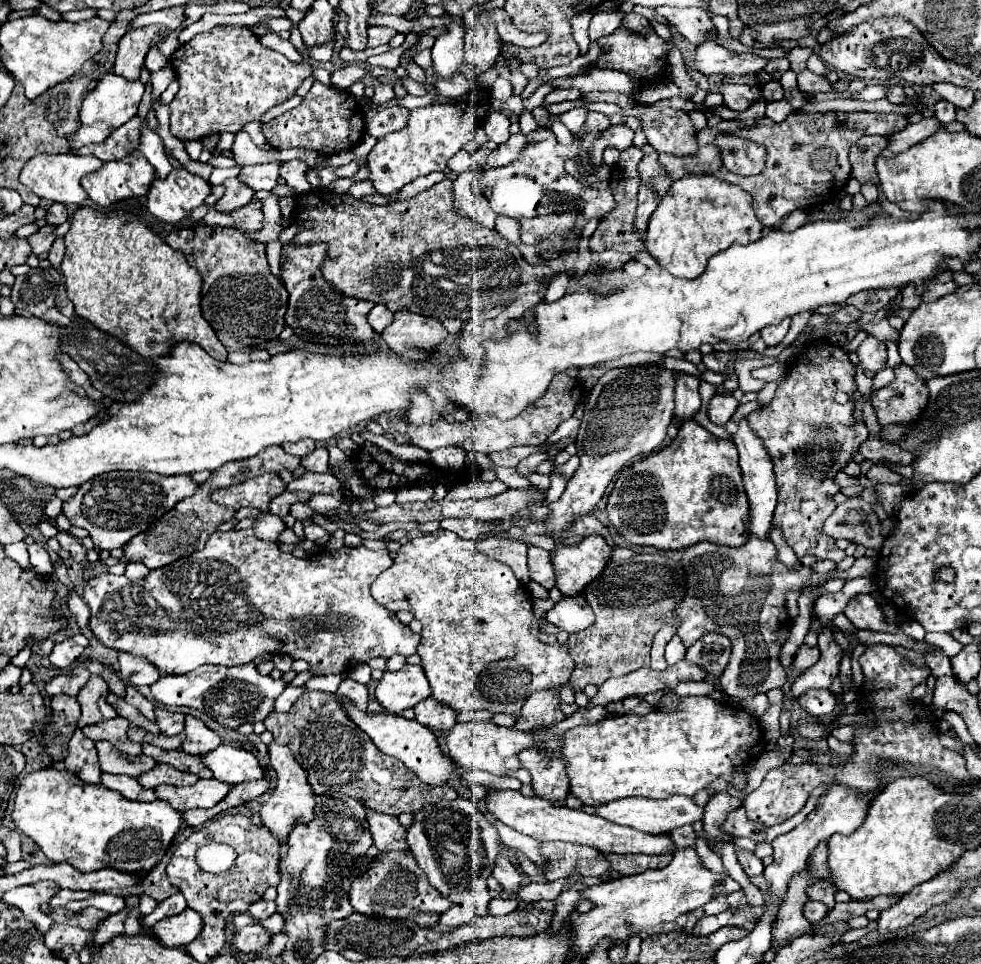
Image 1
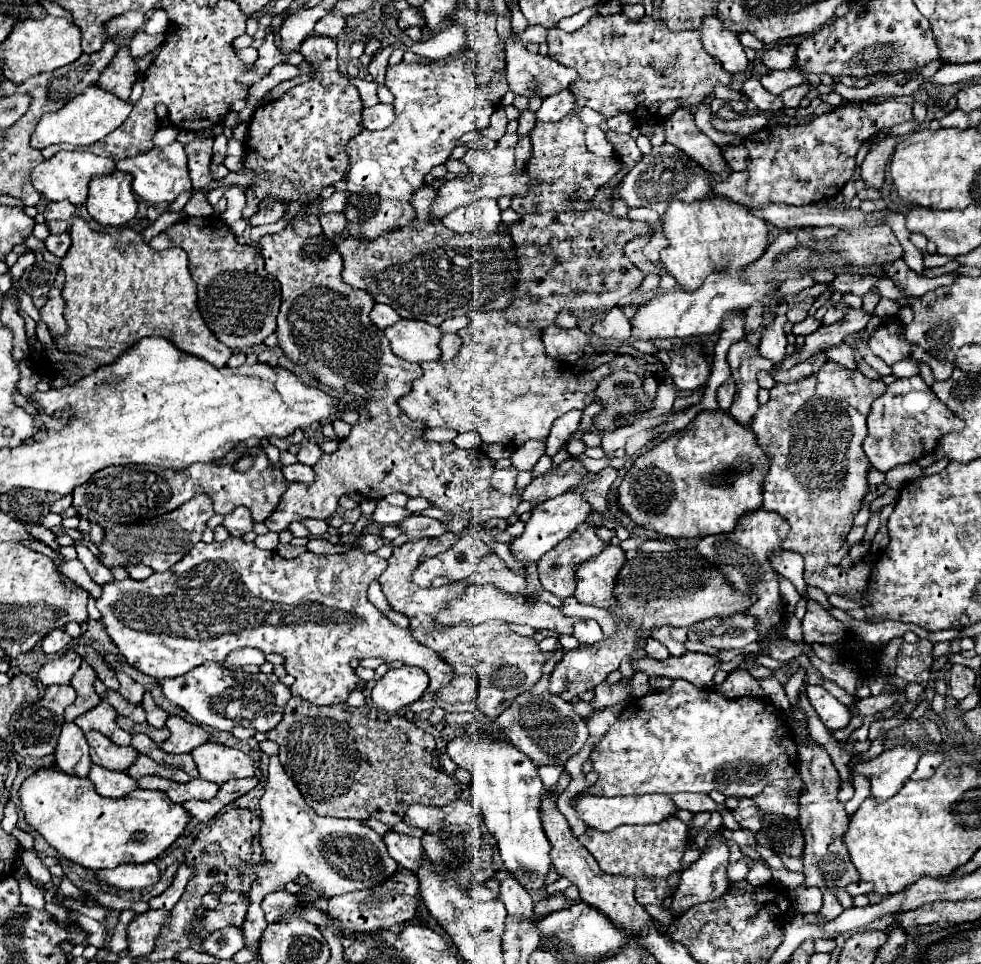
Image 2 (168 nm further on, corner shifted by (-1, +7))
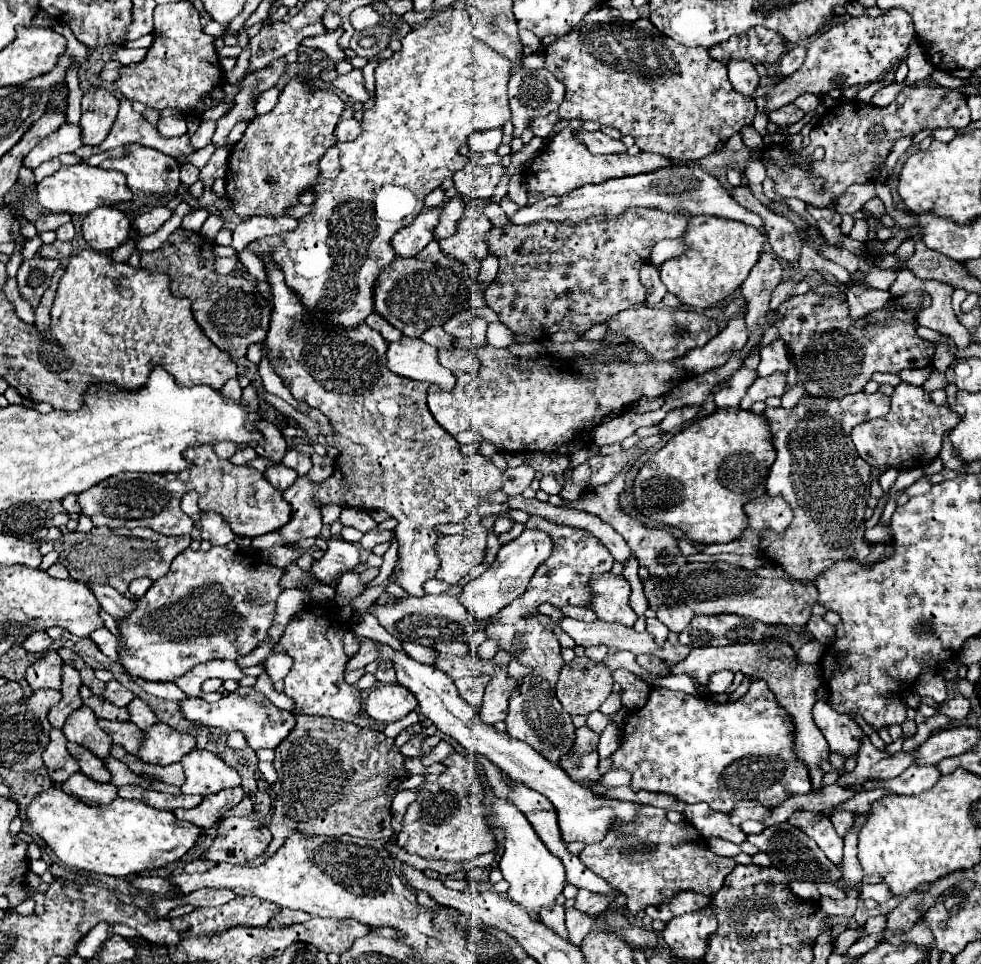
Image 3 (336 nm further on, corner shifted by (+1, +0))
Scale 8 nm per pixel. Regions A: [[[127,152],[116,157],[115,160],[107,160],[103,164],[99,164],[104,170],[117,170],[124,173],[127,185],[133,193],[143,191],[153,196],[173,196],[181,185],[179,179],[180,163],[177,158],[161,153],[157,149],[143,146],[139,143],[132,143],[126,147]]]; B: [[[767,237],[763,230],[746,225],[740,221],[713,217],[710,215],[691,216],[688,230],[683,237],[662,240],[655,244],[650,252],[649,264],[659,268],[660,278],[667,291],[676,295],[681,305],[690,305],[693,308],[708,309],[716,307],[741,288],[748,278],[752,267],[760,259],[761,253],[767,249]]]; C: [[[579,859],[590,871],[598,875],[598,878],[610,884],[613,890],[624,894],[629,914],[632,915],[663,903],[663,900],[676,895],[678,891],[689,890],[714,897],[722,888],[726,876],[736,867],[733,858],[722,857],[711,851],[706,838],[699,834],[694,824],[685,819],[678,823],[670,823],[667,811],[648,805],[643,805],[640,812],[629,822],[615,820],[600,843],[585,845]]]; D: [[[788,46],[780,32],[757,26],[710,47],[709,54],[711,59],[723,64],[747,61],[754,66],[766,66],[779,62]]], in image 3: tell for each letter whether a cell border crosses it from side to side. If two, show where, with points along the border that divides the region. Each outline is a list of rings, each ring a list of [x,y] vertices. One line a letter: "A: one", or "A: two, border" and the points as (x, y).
A: one
B: two, border (683, 237), (686, 250), (682, 254), (666, 259), (658, 267)
C: one
D: one

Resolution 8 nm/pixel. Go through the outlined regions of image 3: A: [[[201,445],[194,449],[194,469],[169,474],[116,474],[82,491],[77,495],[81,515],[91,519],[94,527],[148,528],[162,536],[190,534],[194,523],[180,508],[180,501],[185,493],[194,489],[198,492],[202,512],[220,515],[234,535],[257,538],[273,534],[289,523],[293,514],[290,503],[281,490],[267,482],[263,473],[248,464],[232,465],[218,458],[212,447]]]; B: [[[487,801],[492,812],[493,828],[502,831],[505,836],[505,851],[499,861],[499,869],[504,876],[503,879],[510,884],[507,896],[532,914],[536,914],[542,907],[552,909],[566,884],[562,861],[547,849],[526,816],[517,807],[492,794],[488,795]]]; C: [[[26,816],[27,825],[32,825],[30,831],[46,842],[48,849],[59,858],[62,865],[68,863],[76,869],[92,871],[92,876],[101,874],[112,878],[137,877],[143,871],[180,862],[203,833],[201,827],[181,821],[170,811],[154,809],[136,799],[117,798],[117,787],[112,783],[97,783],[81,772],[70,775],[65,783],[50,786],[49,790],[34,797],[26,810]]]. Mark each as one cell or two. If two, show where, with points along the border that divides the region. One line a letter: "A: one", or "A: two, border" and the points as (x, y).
A: one
B: one
C: two, border (59, 786), (60, 789), (68, 794), (90, 805), (105, 804), (117, 798)

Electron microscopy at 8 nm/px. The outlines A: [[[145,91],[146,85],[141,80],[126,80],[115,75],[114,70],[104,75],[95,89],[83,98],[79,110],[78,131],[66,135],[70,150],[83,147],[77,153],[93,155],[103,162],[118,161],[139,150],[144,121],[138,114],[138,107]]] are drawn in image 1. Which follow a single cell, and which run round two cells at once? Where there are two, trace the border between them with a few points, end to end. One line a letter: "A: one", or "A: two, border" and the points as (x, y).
A: two, border (137, 114), (135, 113), (100, 142), (87, 144), (83, 147)

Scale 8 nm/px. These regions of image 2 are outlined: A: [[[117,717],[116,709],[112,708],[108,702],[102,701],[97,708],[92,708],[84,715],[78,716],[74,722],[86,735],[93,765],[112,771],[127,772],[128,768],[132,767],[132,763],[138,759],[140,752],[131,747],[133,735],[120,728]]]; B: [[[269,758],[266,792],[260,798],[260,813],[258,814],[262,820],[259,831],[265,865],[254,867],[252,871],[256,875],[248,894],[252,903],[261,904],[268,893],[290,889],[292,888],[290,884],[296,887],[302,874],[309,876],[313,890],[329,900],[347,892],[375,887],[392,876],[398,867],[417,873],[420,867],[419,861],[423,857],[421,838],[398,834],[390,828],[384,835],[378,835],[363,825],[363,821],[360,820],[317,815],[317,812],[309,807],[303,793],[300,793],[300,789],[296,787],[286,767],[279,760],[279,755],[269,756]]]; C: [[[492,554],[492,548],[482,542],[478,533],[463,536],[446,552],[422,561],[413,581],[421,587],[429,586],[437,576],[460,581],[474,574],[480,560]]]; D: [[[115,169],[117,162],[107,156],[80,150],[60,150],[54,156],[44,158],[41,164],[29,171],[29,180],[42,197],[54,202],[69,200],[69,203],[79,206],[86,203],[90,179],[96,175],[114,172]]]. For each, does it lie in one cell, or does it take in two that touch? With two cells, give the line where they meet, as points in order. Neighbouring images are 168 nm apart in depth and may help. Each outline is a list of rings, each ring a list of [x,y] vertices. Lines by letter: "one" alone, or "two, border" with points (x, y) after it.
A: two, border (85, 733), (91, 730), (100, 731), (117, 745), (130, 745)
B: two, border (381, 835), (381, 840), (388, 854), (399, 866)
C: one
D: one

